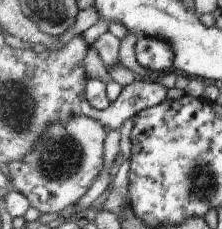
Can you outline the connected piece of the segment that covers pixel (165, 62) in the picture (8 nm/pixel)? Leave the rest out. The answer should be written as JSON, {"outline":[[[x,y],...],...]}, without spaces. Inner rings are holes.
{"outline":[[[143,36],[135,46],[137,62],[146,71],[159,71],[160,74],[173,71],[174,48],[156,36]]]}

